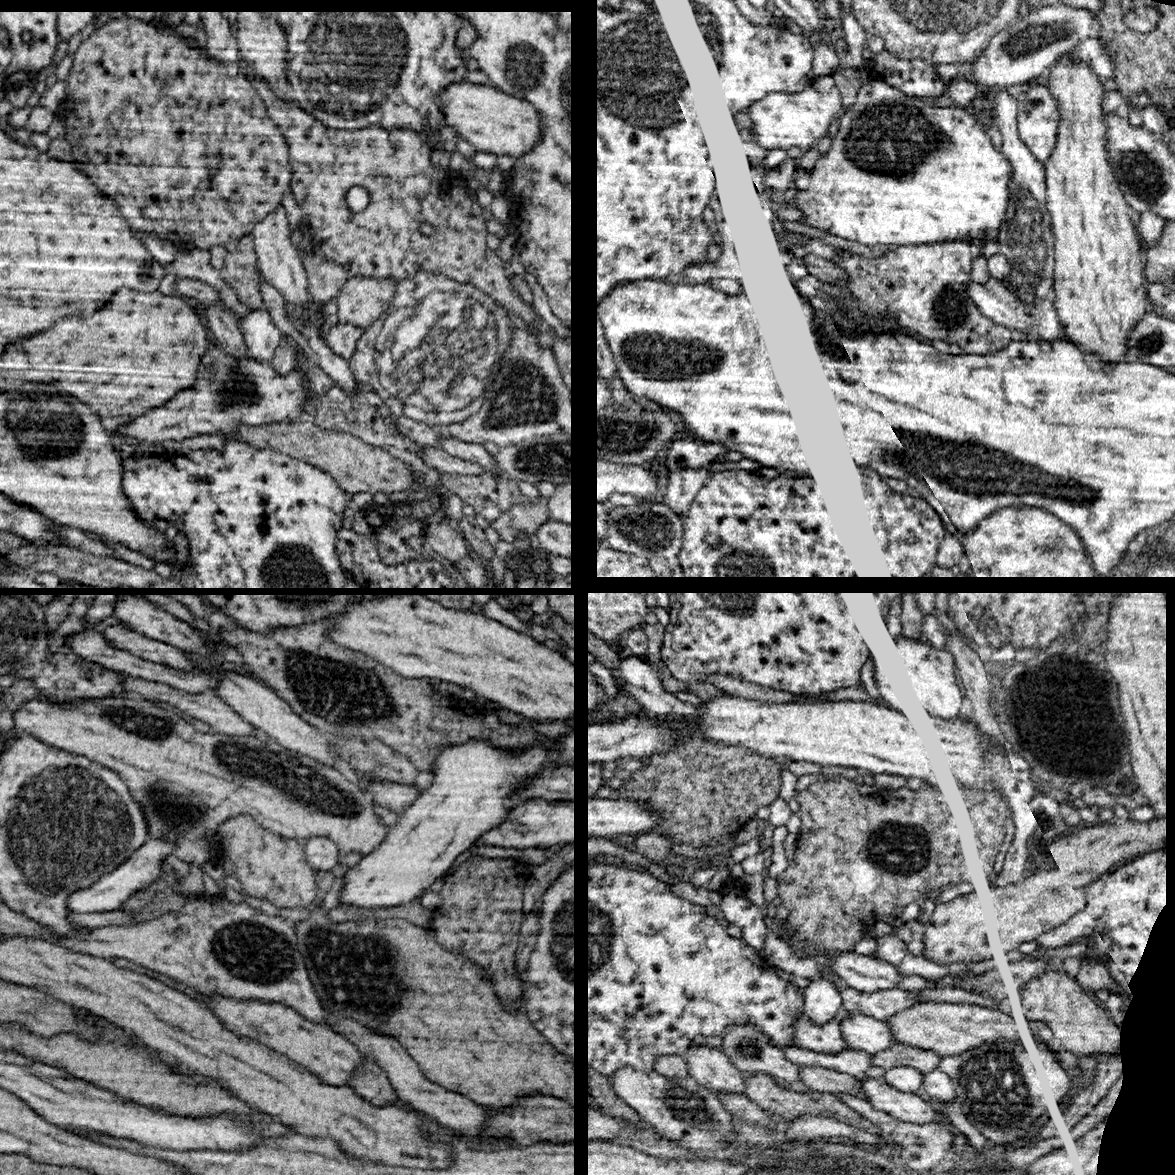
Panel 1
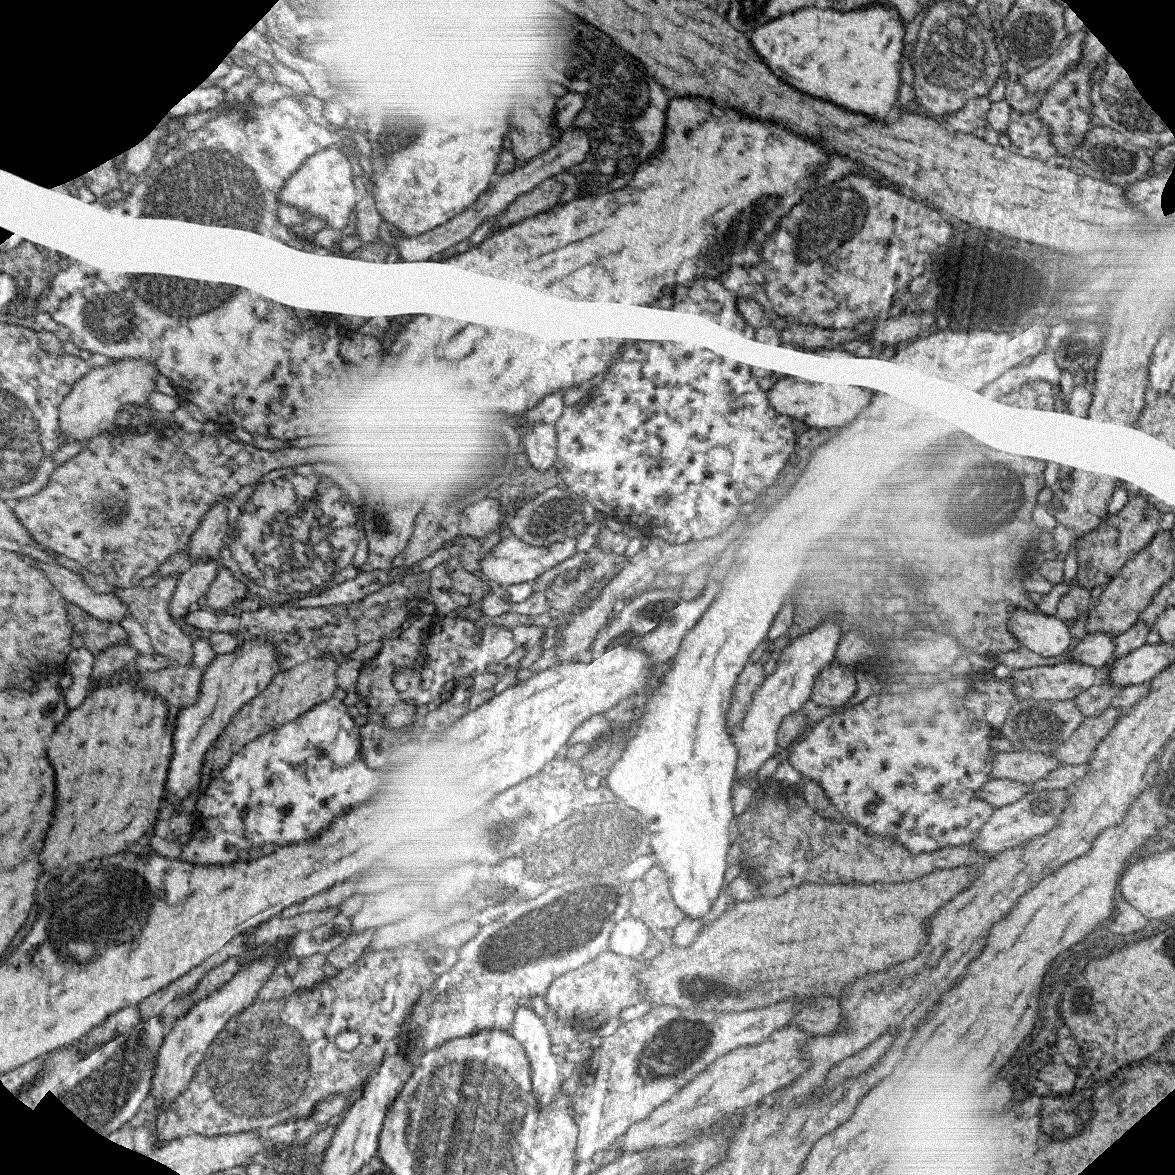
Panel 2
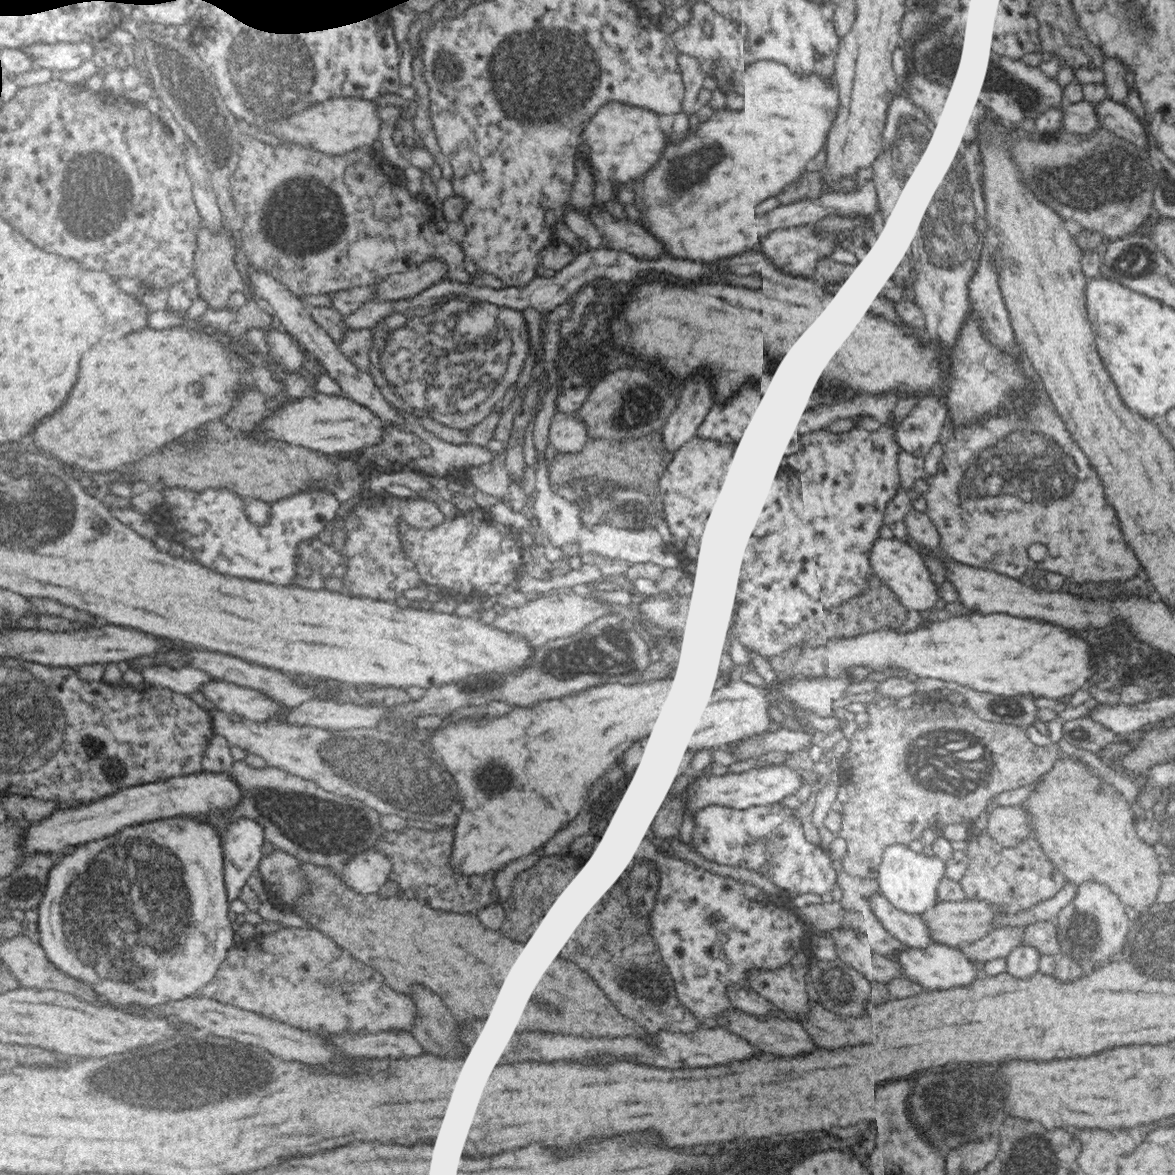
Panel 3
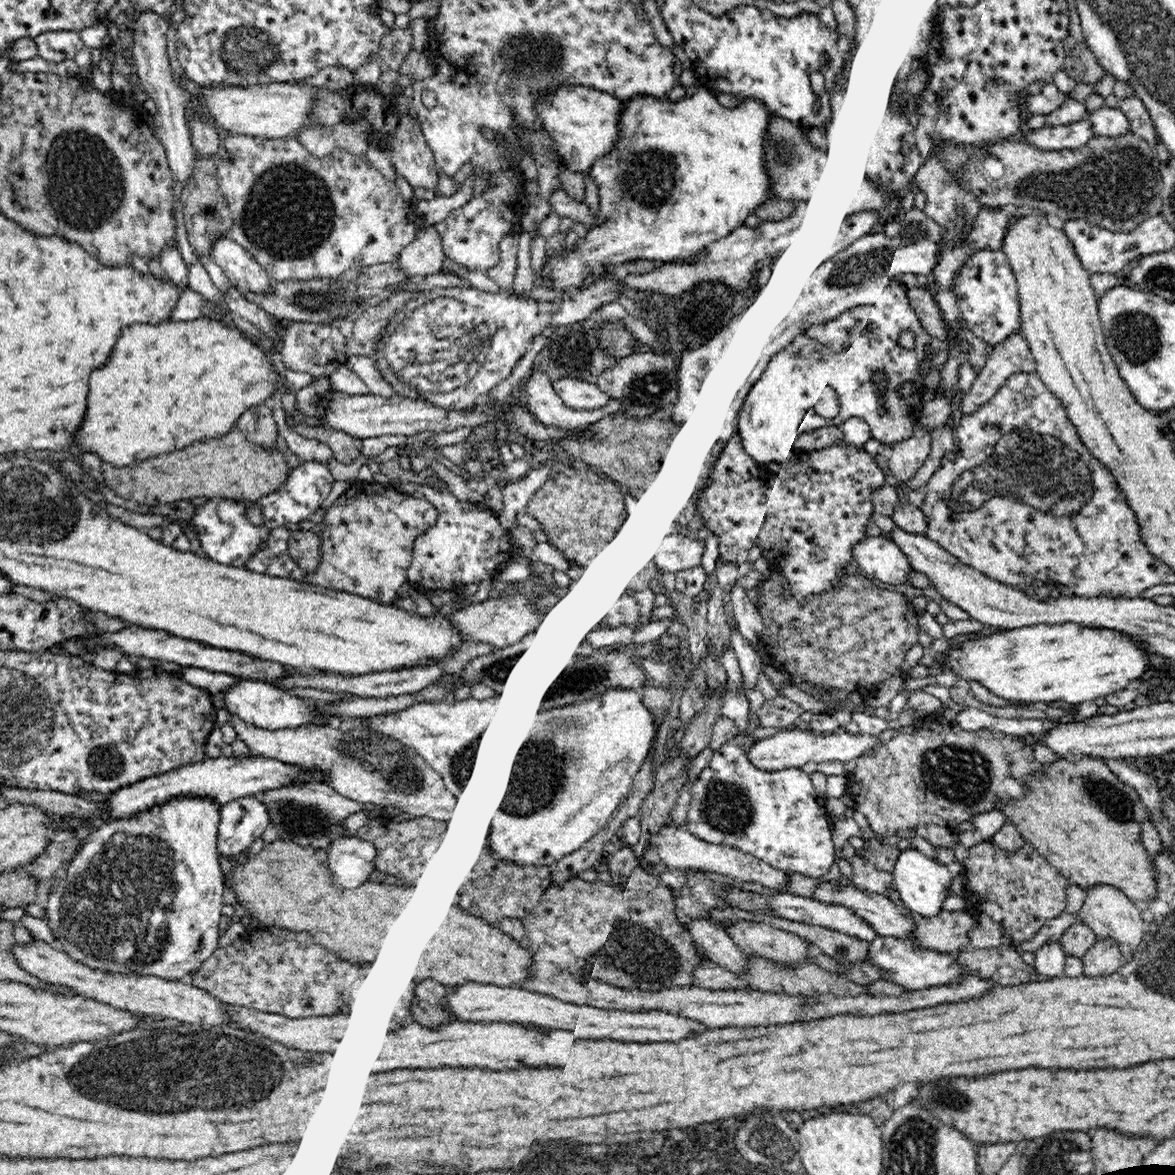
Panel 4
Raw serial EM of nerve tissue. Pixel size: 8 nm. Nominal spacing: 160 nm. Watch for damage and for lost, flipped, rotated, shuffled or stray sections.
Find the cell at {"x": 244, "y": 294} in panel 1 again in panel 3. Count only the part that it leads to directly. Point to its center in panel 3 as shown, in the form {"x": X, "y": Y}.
{"x": 217, "y": 279}

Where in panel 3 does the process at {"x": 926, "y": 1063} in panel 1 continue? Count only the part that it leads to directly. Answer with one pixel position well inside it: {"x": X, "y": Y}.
{"x": 1042, "y": 936}

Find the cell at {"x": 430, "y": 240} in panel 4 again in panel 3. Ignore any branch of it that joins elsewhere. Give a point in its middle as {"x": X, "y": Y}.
{"x": 397, "y": 287}

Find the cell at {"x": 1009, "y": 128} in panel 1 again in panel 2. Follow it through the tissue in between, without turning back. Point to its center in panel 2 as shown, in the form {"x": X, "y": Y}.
{"x": 622, "y": 92}

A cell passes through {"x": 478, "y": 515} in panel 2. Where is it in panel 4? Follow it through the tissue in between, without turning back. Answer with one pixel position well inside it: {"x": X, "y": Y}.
{"x": 545, "y": 404}

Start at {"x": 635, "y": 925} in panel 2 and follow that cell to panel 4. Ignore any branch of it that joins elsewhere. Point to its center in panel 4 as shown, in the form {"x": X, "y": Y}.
{"x": 352, "y": 861}

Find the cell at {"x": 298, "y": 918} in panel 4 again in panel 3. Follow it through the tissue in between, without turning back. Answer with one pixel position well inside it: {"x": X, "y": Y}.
{"x": 481, "y": 975}

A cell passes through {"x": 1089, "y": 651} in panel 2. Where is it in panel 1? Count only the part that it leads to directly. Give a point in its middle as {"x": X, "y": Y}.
{"x": 866, "y": 1035}

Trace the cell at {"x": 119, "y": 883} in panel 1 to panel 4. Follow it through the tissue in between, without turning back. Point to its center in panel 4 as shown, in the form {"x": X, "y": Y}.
{"x": 242, "y": 821}

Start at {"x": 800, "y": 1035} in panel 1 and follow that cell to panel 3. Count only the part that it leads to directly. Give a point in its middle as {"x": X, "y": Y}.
{"x": 857, "y": 949}

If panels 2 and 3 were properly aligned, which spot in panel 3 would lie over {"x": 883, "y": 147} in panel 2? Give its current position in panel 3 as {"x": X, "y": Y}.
{"x": 1115, "y": 450}

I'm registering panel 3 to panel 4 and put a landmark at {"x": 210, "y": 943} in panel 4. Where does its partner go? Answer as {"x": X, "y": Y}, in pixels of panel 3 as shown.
{"x": 217, "y": 950}

